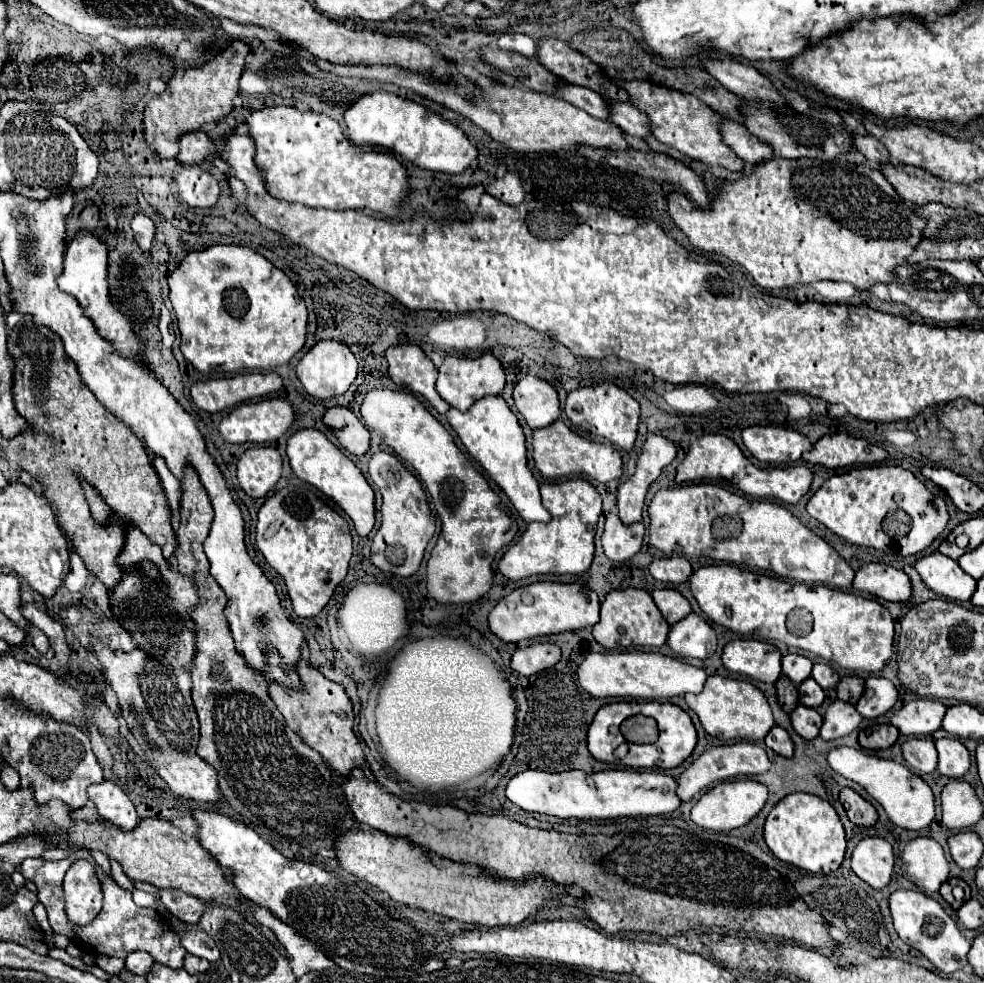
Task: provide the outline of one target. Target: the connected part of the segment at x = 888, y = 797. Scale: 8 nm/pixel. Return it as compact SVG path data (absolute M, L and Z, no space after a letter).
M852 747L832 749L828 753L828 763L838 775L842 775L846 779L852 779L858 785L862 785L866 789L866 793L870 797L874 797L884 807L888 819L894 825L898 825L902 829L910 829L910 831L920 831L920 829L928 827L930 821L934 819L936 807L934 807L932 789L918 775L914 775L908 767L904 767L896 761L866 755L858 749L852 749Z

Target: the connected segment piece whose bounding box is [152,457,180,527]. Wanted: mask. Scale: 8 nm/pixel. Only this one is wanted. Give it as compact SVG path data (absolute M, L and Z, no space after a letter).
M162 457L154 459L152 465L154 465L154 469L156 469L158 477L160 477L160 483L162 483L164 491L166 491L166 497L168 497L168 503L170 503L170 511L172 511L172 523L176 527L178 519L180 519L178 517L180 515L180 483L178 483L178 479L174 479L174 475L170 473L170 469L168 469L168 465L166 465L166 461Z

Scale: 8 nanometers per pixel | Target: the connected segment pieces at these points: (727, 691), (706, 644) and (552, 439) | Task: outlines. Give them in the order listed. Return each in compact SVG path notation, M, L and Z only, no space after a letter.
M712 675L708 677L702 693L686 695L686 703L700 717L700 723L706 729L706 733L724 741L732 741L732 739L758 741L758 739L764 739L774 725L772 711L764 693L752 683L742 681L742 679L728 679L728 677Z
M690 613L670 627L666 643L680 657L706 659L716 651L716 633L700 615Z
M556 419L548 427L536 429L532 447L534 447L532 455L536 461L536 469L548 479L566 477L566 475L586 475L586 477L596 479L600 483L608 483L608 481L618 479L622 475L622 457L620 457L618 449L614 449L612 445L594 443L590 439L576 435L574 431L570 431L564 425L562 419Z

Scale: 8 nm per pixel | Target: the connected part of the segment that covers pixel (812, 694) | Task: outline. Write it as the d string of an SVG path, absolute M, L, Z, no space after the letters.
M812 677L802 681L798 691L800 691L800 703L806 707L818 707L824 701L824 691Z

